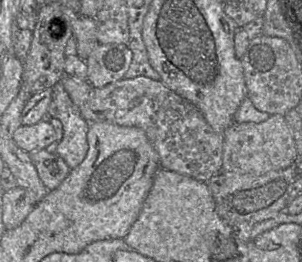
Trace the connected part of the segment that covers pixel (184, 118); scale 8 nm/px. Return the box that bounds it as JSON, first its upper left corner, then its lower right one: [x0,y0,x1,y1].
[78,76,223,182]

